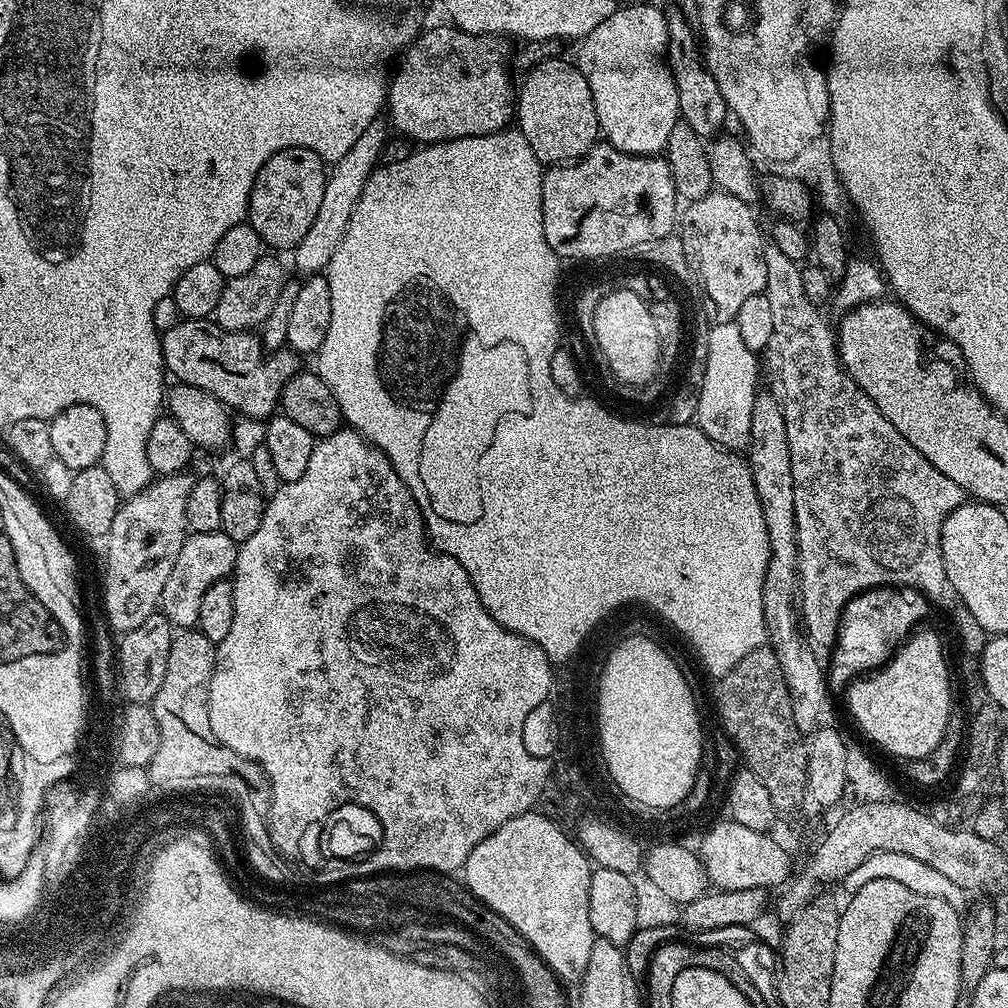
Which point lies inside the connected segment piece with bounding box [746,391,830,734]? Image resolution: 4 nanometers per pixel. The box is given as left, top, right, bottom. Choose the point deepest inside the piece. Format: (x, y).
(768, 454)

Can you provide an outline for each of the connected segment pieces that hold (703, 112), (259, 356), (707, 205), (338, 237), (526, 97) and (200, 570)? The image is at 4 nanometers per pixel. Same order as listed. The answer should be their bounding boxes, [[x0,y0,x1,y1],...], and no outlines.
[[666,6,730,138],[160,319,298,421],[678,190,766,322],[291,118,389,277],[514,58,600,166],[159,532,238,630]]

